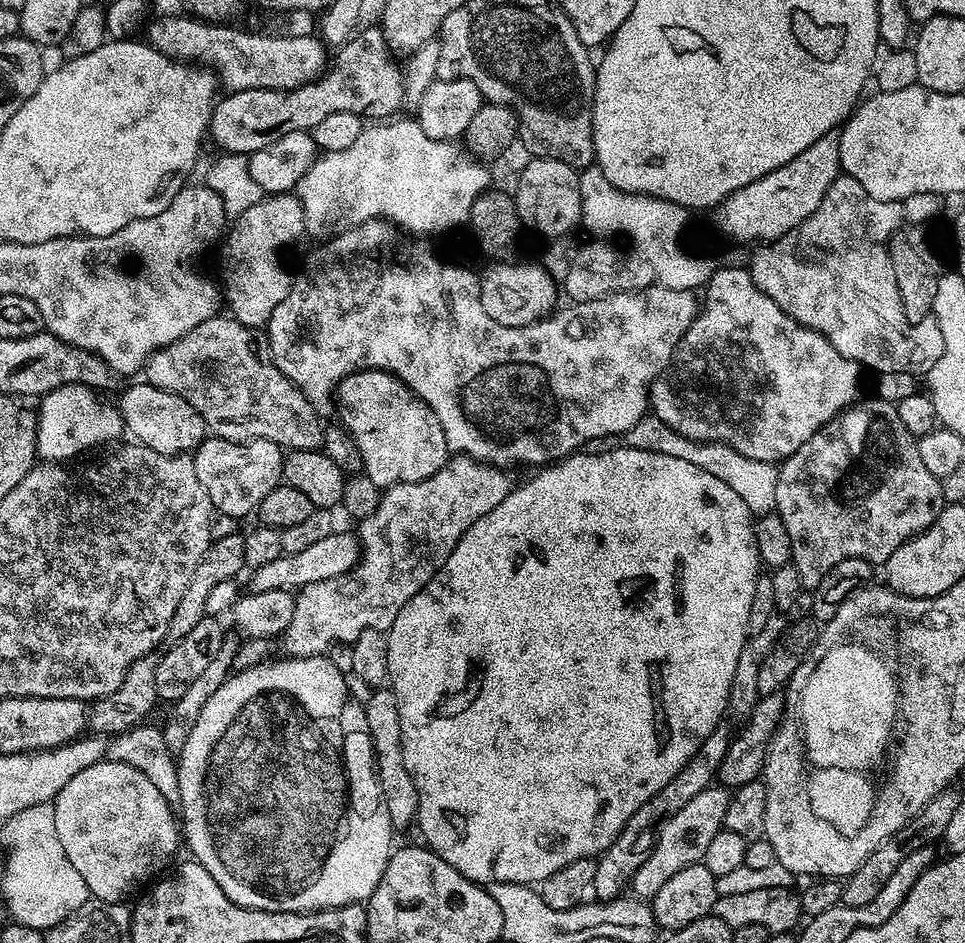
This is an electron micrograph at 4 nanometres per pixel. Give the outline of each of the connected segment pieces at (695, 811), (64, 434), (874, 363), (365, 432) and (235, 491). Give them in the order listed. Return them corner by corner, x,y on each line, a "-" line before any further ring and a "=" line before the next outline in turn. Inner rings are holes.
713,786
702,790
685,808
678,810
670,818
666,818
660,825
656,834
656,844
652,847
652,853
638,866
638,874
630,882
631,895
636,898
651,898
662,890
663,884
678,870
686,870
686,866
699,864
704,859
706,849
710,847
710,841
714,834
718,834
726,822
726,810
730,810
732,792
723,786
=
81,384
62,386
58,390
49,392
46,398
39,401
40,408
38,407
36,421
37,445
44,446
51,440
61,444
59,459
68,462
71,456
82,455
83,448
96,450
101,446
108,446
119,441
125,431
119,407
115,403
103,404
96,396
99,395
93,389
=
851,182
834,183
830,190
826,190
826,198
822,198
818,210
814,210
806,222
794,226
790,234
782,234
782,238
771,241
770,246
755,249
757,252
750,263
754,286
758,286
766,298
778,302
790,318
822,334
838,354
850,358
861,369
873,368
876,374
905,372
917,378
923,377
942,358
944,343
935,316
929,315
912,323
903,312
887,243
904,223
900,201
870,198
862,186
=
369,370
350,374
336,385
334,408
338,416
340,412
339,423
352,435
358,450
362,450
363,475
368,476
368,484
376,484
383,490
396,484
422,482
422,478
438,474
438,470
442,470
442,466
450,459
446,434
434,410
430,410
430,406
422,402
422,398
418,398
391,372
=
209,435
203,443
197,446
192,461
194,471
202,482
206,494
210,494
210,502
217,513
224,516
249,516
255,513
257,506
281,484
284,479
283,464
286,457
285,449
274,442
265,440
224,440
221,436

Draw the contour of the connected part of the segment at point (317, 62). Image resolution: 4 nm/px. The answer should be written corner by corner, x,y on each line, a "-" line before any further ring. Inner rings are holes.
235,26
224,31
222,62
212,62
212,71
228,92
238,90
290,90
301,88
311,80
323,76
330,64
330,52
323,40
308,37
259,36
256,32
243,32

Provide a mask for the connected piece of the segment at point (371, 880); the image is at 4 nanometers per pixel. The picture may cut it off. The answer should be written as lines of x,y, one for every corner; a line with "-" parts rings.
327,655
308,656
306,658
279,658
273,659
271,662
265,662
248,668
245,672
236,672
228,677
224,685
220,686
217,691
211,695
202,712
198,716
197,722
194,724
193,730
190,732
189,738
185,745
182,746
178,753
178,759
175,761
175,791
180,791
180,808
178,804
178,816
182,821
182,840
190,851
191,859
197,864
201,864
210,874
210,878
214,878
214,882
218,882
218,886
222,886
222,894
226,894
226,898
230,898
238,906
243,908
257,908
263,912
321,912
323,908
341,908
347,904
359,904
367,902
374,894
374,890
378,886
378,882
382,878
382,874
388,865
388,859
392,857
394,851
394,843
392,844
392,835
394,829
390,822
390,814
386,810
386,802
384,795
380,789
380,783
376,777
376,765
372,755
372,739
370,738
370,730
366,726
366,714
364,713
364,705
358,699
348,693
348,684
345,673
338,670
338,666
334,666
331,659

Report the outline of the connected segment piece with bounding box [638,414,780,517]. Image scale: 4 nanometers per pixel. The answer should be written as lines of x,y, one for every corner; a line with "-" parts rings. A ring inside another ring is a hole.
646,414
641,418
638,425
639,432
639,448
646,450
649,454
673,456
683,463
693,464
701,472
710,474
713,480
726,482
726,486
730,490
734,490
734,494
738,498
742,498
745,509
751,512
753,517
764,516
766,513
776,510
779,463
754,462
752,458
738,454
728,444
687,440
685,436
680,436
674,430
670,430
662,421
651,414

